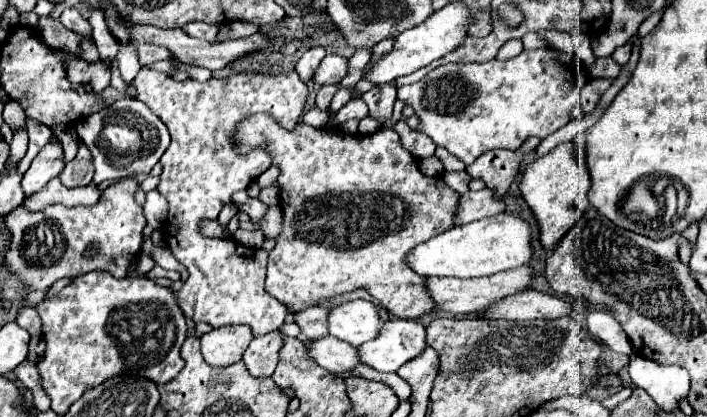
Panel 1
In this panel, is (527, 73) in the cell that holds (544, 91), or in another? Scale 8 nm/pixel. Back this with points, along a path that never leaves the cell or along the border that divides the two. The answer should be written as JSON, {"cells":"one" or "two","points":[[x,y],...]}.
{"cells":"one","points":[[540,91]]}

